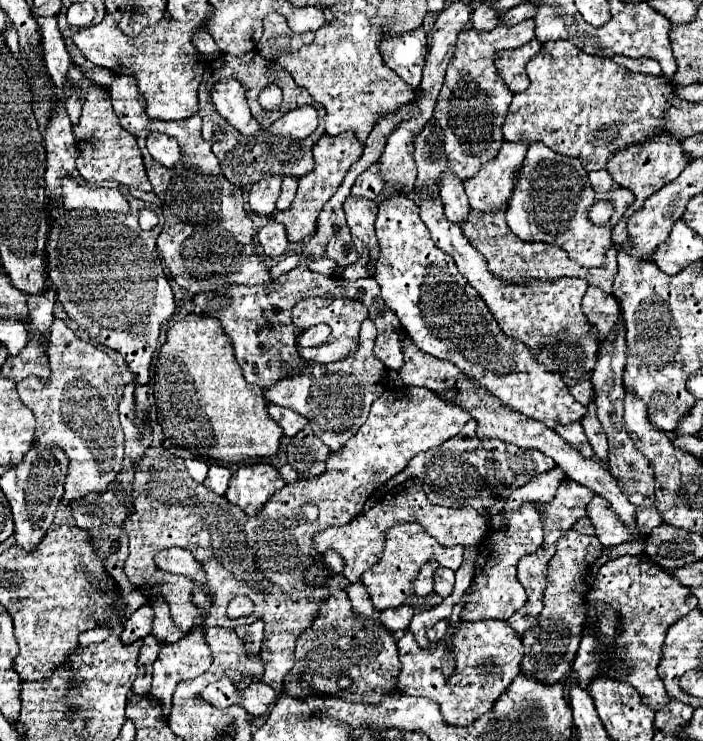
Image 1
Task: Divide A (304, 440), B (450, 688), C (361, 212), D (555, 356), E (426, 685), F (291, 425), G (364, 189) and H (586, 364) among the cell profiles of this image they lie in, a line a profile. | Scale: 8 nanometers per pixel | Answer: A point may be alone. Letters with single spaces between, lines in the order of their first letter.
A
B E
C
D H
F
G

